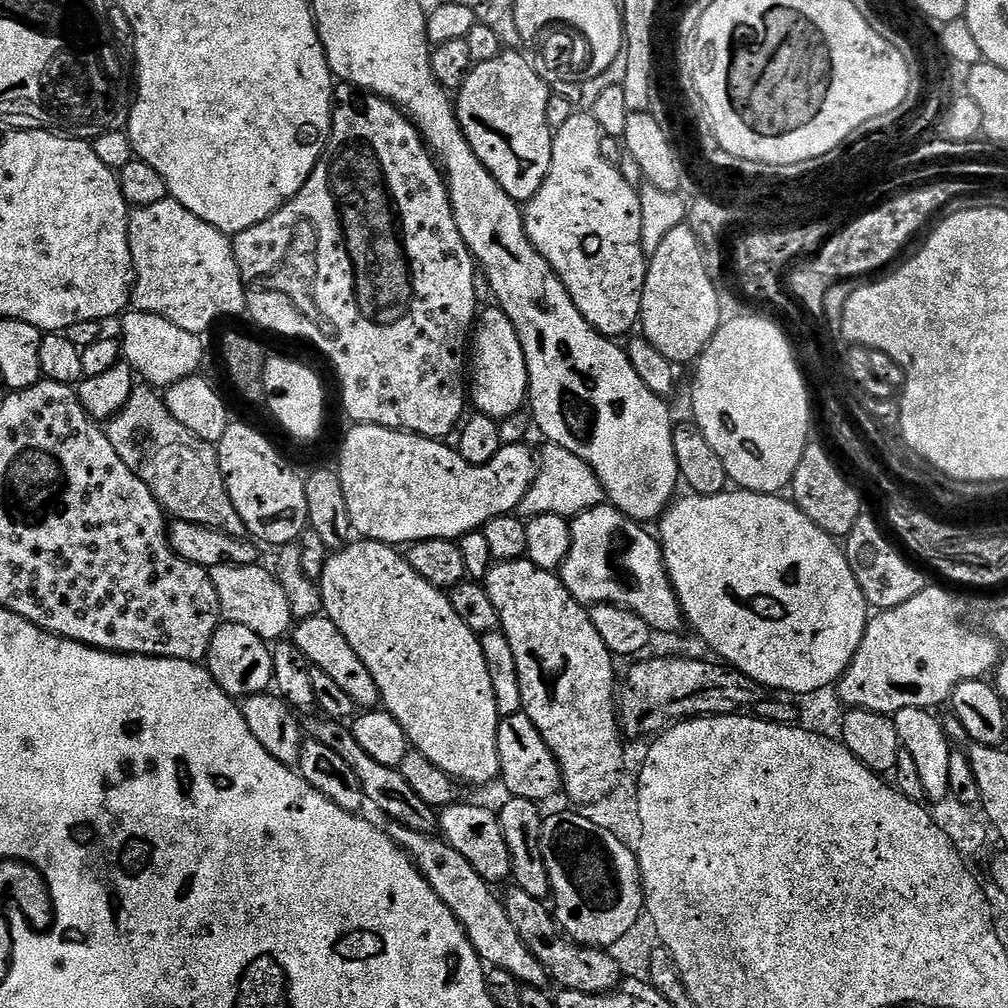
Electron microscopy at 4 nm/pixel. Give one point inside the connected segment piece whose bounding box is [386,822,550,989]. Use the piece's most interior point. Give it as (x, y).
(482, 915)

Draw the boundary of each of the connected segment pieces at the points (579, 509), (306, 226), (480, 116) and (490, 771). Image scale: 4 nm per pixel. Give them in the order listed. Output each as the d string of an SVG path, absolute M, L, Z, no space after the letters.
M545 443L543 447L544 449L539 449L538 452L538 467L534 482L530 490L526 490L526 498L522 498L518 509L521 517L554 514L571 518L605 503L604 488L598 482L590 465L557 444Z
M337 83L332 94L332 129L328 135L328 145L324 147L320 160L306 178L306 186L302 186L302 190L298 190L298 194L294 194L294 198L290 198L290 202L286 202L286 206L282 206L274 214L270 214L270 218L266 218L266 222L258 222L254 226L250 226L250 230L235 233L231 237L231 242L234 258L238 262L238 270L242 274L242 282L244 283L244 293L248 303L247 315L252 315L252 320L258 327L265 328L268 332L277 332L280 336L301 336L302 339L309 340L322 355L328 356L329 362L336 367L336 376L340 379L341 390L344 391L344 408L348 411L349 421L352 424L396 428L400 432L410 432L414 436L427 436L429 440L438 441L443 441L448 438L444 436L450 435L452 431L453 435L457 431L458 425L465 415L464 404L466 408L466 353L470 348L470 333L473 331L474 321L478 315L478 305L474 294L474 282L478 275L478 265L472 259L472 251L466 246L462 234L458 234L458 222L454 222L454 210L448 197L448 185L437 161L426 147L424 137L420 135L416 125L396 105L391 104L389 100L382 99L381 96L373 96L372 93L365 92L363 88L356 88L353 84Z
M504 50L501 56L492 56L489 60L473 63L472 70L468 77L464 80L462 87L455 93L454 107L456 109L456 121L460 124L460 132L466 138L466 142L470 142L470 150L474 150L474 154L478 156L478 162L482 162L482 166L486 166L486 170L490 170L492 177L498 182L498 186L502 186L502 190L506 190L506 194L510 194L510 198L517 202L527 202L534 198L534 194L538 194L538 190L542 186L542 182L546 178L546 174L552 165L552 138L554 130L546 122L546 102L550 95L550 86L539 76L531 66L529 57L521 54L519 56L516 50Z
M363 538L349 542L343 548L333 551L325 560L324 569L318 581L320 600L324 603L323 615L332 619L334 626L338 626L338 630L342 630L346 642L350 642L350 646L354 646L354 654L358 654L358 658L362 658L362 662L366 662L366 670L370 670L374 682L378 682L380 704L383 711L392 715L397 720L398 726L402 726L402 730L408 737L409 745L426 758L430 758L430 762L434 762L434 766L438 766L457 782L465 780L468 784L488 784L492 779L495 781L500 775L498 726L502 717L498 714L498 706L494 702L494 686L490 686L490 670L486 670L486 658L482 654L480 637L470 630L470 626L466 626L466 622L462 622L462 618L458 618L458 614L454 614L454 606L450 606L447 595L430 582L426 582L426 578L422 578L422 574L418 574L418 570L411 568L407 559L401 553L399 556L396 552L399 551L391 544Z

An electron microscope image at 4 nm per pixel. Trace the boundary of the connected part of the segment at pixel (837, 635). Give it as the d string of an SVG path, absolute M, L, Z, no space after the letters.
M725 490L713 496L685 495L684 497L681 495L660 517L658 539L660 548L664 551L664 565L668 571L672 589L676 592L680 609L684 611L685 621L690 628L692 624L693 630L721 656L719 659L725 665L754 678L754 682L764 685L768 690L777 688L780 691L777 693L798 697L823 687L839 685L854 654L858 654L858 646L862 646L864 631L870 619L870 605L868 599L862 594L862 586L858 586L858 578L854 578L854 570L850 570L850 562L844 554L843 547L838 543L837 537L826 534L821 528L814 526L814 522L810 522L810 518L806 518L806 514L802 514L802 510L797 508L791 499L780 494L764 496L761 492Z

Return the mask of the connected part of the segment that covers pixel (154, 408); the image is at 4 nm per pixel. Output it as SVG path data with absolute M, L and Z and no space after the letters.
M151 386L133 387L126 406L111 420L107 421L106 431L110 446L118 450L118 458L130 466L130 470L154 494L154 498L164 507L169 517L201 524L207 528L216 528L219 532L229 532L231 536L243 537L245 535L242 518L238 518L238 510L234 510L234 502L230 502L230 494L226 490L224 475L218 462L215 444L207 444L202 438L198 438L192 432L182 426L170 414L170 410L163 402L161 393Z

